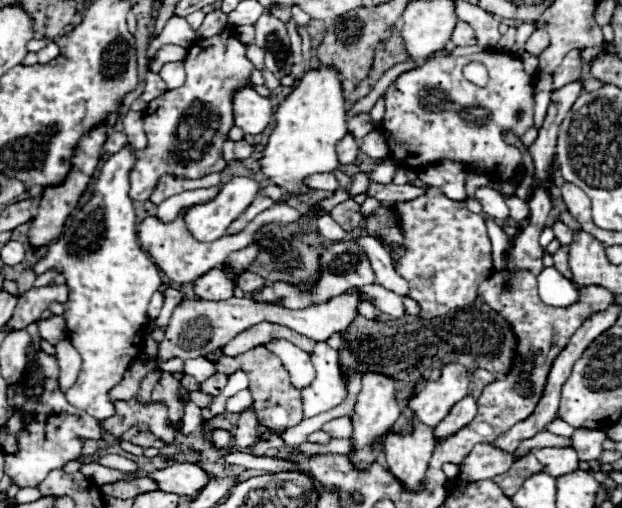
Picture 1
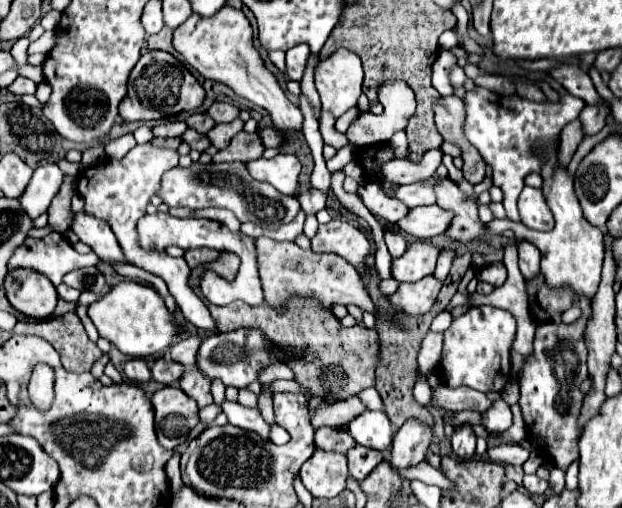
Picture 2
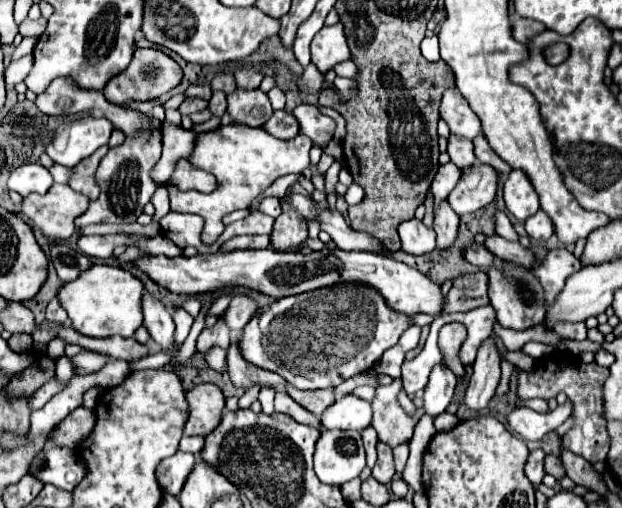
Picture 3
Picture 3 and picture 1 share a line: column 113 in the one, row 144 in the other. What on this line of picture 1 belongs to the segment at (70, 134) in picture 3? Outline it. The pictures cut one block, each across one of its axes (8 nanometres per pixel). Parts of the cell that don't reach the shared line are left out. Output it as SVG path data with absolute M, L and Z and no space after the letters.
M130 144L106 160L90 202L68 218L58 242L48 246L46 256L36 264L36 270L56 266L66 276L70 298L64 306L64 320L72 344L84 360L76 384L66 392L66 400L98 420L116 412L108 400L108 390L122 380L130 362L138 356L142 336L146 336L148 302L162 284L158 266L140 250L136 238L136 214L128 196L134 164L136 156Z

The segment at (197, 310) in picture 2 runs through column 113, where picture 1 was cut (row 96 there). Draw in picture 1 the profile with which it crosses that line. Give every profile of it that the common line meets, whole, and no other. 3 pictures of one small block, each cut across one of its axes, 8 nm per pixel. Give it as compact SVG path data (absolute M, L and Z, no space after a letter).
M216 34L210 38L196 40L184 60L186 82L178 90L168 90L160 98L148 104L148 114L144 112L144 130L148 136L146 150L136 150L136 168L130 174L130 198L132 200L148 200L152 188L160 174L170 172L188 178L204 178L214 172L222 172L228 164L222 158L222 144L228 140L228 130L234 124L232 118L232 92L244 84L248 84L248 76L254 70L252 62L246 58L244 44L232 34Z

